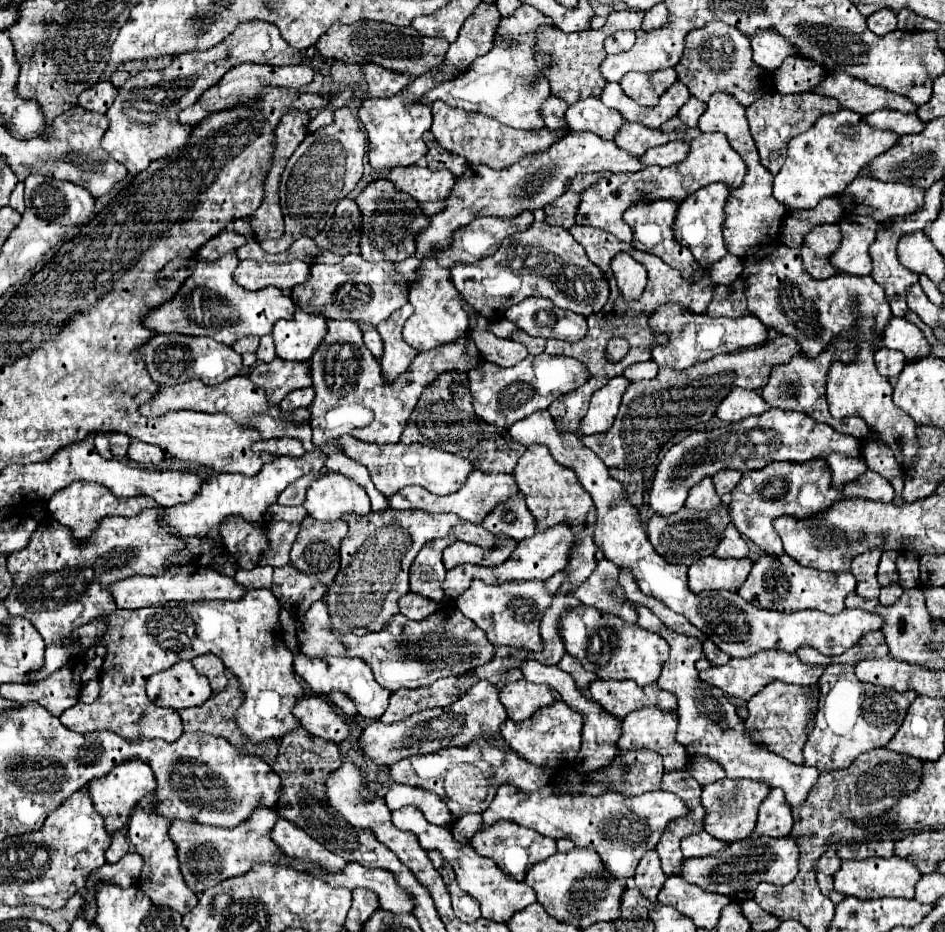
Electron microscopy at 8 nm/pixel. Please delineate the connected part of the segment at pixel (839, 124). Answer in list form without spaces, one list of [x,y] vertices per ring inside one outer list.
[[[852,110],[826,114],[810,130],[790,140],[786,162],[774,176],[774,198],[792,208],[814,208],[822,198],[842,194],[842,188],[858,176],[860,168],[894,146],[894,142],[894,132],[870,128],[864,116]]]

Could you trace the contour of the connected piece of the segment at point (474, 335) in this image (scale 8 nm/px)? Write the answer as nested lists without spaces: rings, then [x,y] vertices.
[[[462,302],[462,306],[470,316],[468,334],[474,340],[476,348],[482,352],[484,360],[494,362],[498,366],[514,366],[514,364],[518,364],[520,360],[524,360],[528,356],[528,350],[526,350],[524,344],[494,336],[488,330],[488,318],[486,316],[478,314],[468,302]]]

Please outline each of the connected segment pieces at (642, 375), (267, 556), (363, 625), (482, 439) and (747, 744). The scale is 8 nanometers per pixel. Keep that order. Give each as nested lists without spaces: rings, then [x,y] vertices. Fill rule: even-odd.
[[[648,360],[648,362],[638,362],[638,364],[632,364],[630,368],[626,368],[624,378],[628,378],[630,382],[646,380],[646,378],[652,378],[656,372],[658,372],[658,364],[654,360]]]
[[[274,522],[270,524],[270,528],[266,528],[266,536],[268,536],[268,550],[262,552],[258,566],[286,566],[290,562],[288,552],[296,540],[298,534],[298,524],[290,524],[290,522]]]
[[[388,510],[384,514],[344,516],[350,530],[340,548],[340,572],[328,588],[330,618],[336,632],[380,630],[386,618],[398,612],[398,600],[408,594],[408,570],[418,550],[434,538],[454,536],[482,548],[496,548],[498,538],[482,526],[454,514],[430,514],[422,510]]]
[[[446,372],[442,376],[442,382],[432,382],[424,390],[424,396],[416,404],[400,442],[402,444],[420,442],[426,446],[436,446],[446,452],[470,458],[482,472],[506,472],[506,474],[514,472],[516,460],[524,452],[522,444],[510,440],[506,428],[500,428],[498,432],[496,426],[476,416],[472,408],[472,394],[468,388],[468,376],[458,372]]]
[[[636,604],[638,612],[638,626],[660,634],[670,644],[670,658],[664,662],[662,674],[658,678],[658,686],[666,692],[672,692],[678,698],[678,732],[676,740],[686,748],[688,758],[708,756],[710,760],[718,762],[728,778],[748,778],[756,782],[764,782],[770,788],[782,788],[786,802],[790,808],[798,808],[806,802],[808,792],[818,780],[818,770],[804,764],[794,764],[780,754],[768,750],[762,744],[756,744],[750,738],[750,732],[746,732],[746,722],[738,716],[736,706],[724,696],[720,688],[714,686],[702,686],[698,682],[698,670],[694,668],[696,660],[702,658],[702,642],[694,640],[684,634],[670,632],[652,612],[650,608],[644,608],[642,604]]]

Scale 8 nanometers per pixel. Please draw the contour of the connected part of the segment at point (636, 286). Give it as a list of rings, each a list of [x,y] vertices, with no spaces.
[[[620,252],[612,264],[610,264],[616,284],[620,288],[620,294],[624,300],[640,300],[644,288],[646,288],[646,268],[636,262],[630,254]]]

